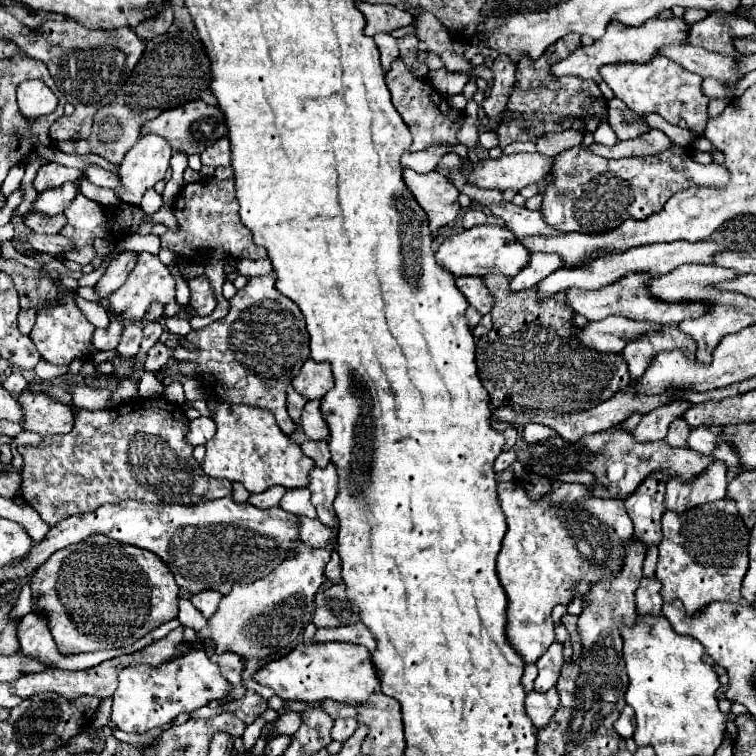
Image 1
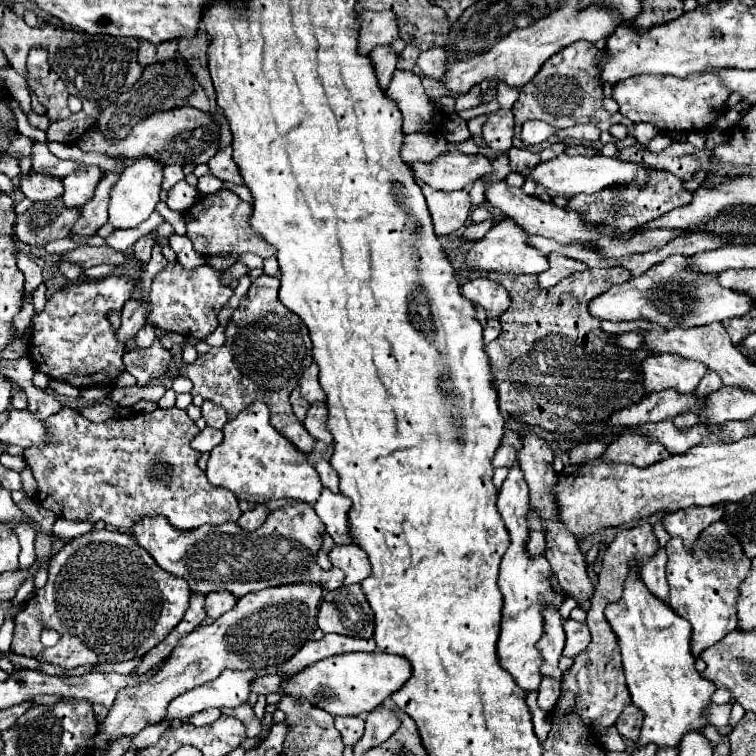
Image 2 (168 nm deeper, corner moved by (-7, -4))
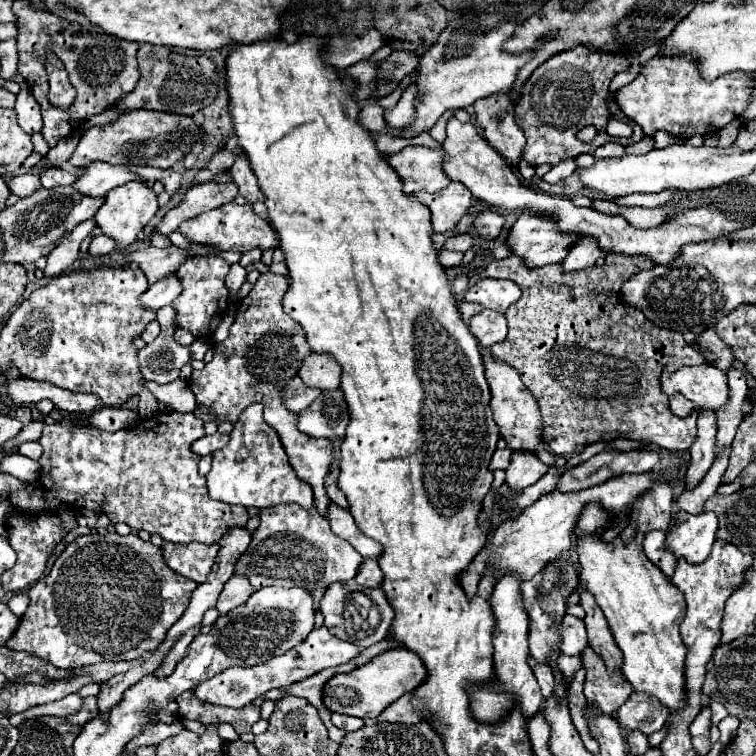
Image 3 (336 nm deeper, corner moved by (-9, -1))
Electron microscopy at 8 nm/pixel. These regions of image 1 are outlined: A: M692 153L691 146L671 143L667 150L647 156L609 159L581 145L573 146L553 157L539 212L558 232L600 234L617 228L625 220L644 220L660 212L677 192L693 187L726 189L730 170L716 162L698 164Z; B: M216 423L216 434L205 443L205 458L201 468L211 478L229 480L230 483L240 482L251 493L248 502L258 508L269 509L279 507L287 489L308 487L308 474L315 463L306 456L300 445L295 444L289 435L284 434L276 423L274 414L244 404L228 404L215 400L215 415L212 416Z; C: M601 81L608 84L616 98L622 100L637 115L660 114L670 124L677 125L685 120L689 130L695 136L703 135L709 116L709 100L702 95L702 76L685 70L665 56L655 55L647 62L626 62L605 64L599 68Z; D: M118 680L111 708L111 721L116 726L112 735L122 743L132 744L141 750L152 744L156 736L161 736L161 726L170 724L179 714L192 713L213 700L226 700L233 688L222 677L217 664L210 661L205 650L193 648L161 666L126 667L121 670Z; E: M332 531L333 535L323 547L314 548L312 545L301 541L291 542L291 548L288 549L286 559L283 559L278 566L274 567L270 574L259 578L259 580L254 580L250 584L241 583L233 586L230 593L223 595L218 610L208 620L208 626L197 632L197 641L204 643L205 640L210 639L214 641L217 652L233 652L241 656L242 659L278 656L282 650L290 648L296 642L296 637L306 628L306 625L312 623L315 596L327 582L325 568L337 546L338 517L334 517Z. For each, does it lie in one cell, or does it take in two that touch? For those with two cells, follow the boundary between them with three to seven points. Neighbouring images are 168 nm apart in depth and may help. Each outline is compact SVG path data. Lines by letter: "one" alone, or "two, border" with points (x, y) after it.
A: one
B: two, border (286, 489), (282, 485), (277, 484), (258, 493), (251, 494)
C: one
D: two, border (116, 728), (118, 727), (128, 733), (143, 733), (154, 727), (159, 728)
E: one

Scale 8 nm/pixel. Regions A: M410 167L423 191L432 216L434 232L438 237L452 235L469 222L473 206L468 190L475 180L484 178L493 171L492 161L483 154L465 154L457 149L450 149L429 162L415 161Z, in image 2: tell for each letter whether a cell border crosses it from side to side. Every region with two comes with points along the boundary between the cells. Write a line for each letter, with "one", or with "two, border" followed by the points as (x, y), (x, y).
A: two, border (416, 178), (418, 177), (435, 189), (445, 191), (468, 189)

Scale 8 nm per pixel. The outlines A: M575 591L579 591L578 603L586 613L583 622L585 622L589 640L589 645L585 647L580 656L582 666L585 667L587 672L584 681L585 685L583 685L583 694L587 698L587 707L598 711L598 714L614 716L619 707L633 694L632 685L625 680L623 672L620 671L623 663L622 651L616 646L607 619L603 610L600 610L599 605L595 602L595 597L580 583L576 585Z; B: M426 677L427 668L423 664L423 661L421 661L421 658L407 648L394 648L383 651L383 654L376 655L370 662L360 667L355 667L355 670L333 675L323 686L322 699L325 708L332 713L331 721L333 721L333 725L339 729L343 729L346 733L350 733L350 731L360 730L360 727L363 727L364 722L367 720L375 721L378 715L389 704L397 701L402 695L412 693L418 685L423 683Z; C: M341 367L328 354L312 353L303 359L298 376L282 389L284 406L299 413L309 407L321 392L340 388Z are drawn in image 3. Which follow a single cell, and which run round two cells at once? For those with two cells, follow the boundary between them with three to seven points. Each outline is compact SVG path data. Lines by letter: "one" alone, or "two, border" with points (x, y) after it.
A: two, border (588, 645), (610, 669), (619, 668)
B: two, border (332, 713), (339, 712), (358, 716), (364, 721)
C: two, border (298, 375), (308, 386), (317, 387), (321, 391)

